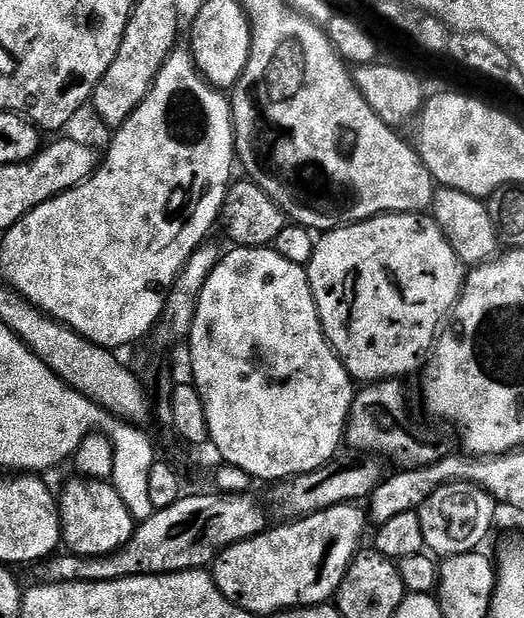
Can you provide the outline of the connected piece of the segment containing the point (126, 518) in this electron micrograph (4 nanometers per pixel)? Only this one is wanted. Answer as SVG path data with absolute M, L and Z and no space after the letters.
M73 477L65 487L65 492L59 495L59 510L61 513L61 537L64 546L74 555L107 555L119 550L133 535L135 520L127 509L123 497L119 497L112 482L101 482L98 479Z

